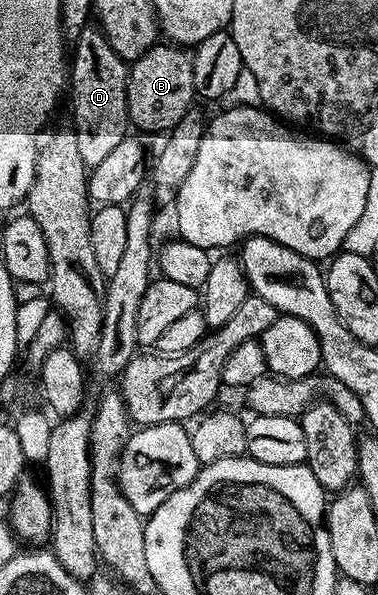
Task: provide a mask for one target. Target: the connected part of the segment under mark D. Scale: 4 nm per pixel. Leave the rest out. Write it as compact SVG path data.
M89 25L82 29L82 33L74 40L70 51L70 95L72 91L72 120L71 126L78 137L78 150L82 152L82 161L89 169L97 167L112 150L122 141L129 138L130 124L128 121L128 106L126 105L126 85L128 84L129 64L125 63L110 45L99 26Z

